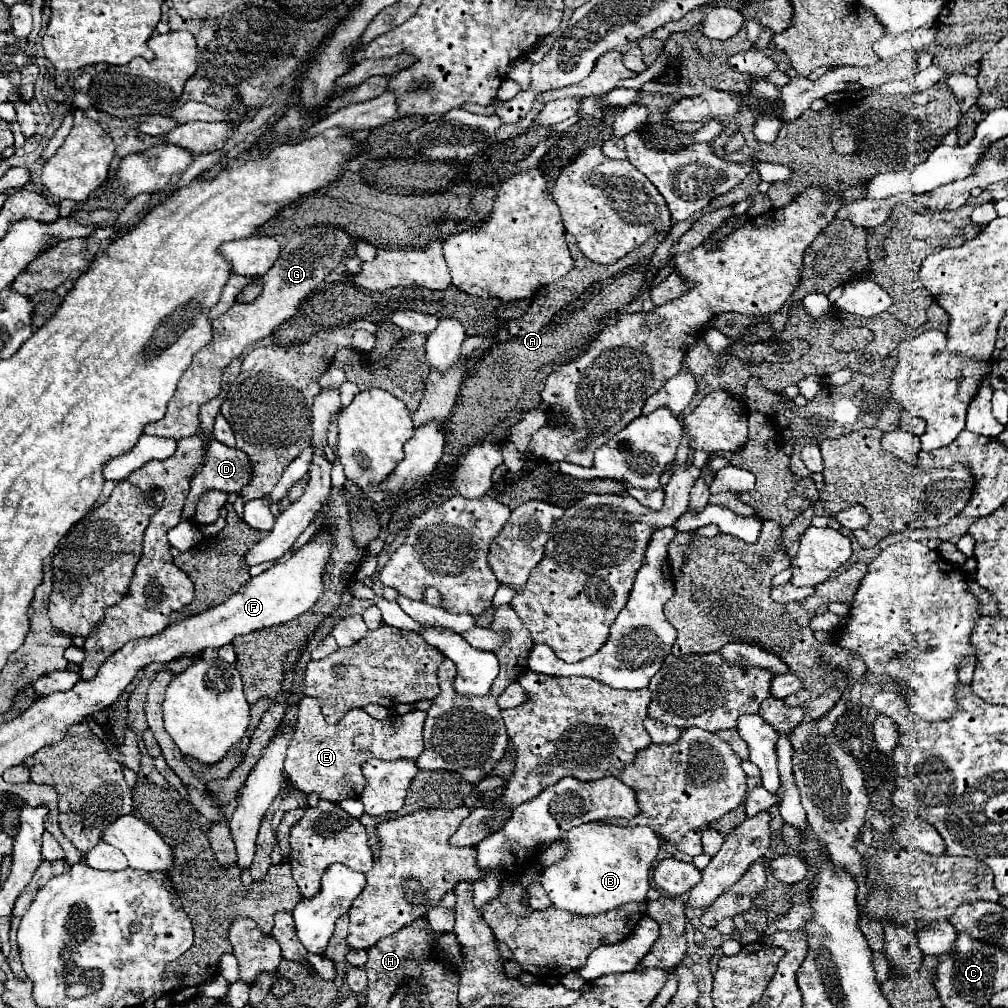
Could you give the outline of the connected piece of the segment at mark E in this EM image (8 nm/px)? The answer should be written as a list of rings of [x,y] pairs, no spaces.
[[[304,697],[300,701],[298,709],[298,721],[296,721],[296,733],[290,741],[288,757],[284,763],[284,771],[290,777],[290,781],[304,793],[316,793],[320,799],[338,803],[342,799],[356,799],[358,793],[362,793],[366,781],[362,777],[362,765],[366,759],[416,759],[422,753],[422,725],[426,719],[424,711],[410,711],[406,715],[392,715],[384,721],[378,721],[370,717],[364,709],[352,709],[348,711],[336,725],[326,723],[326,719],[320,713],[320,705],[314,697]]]

